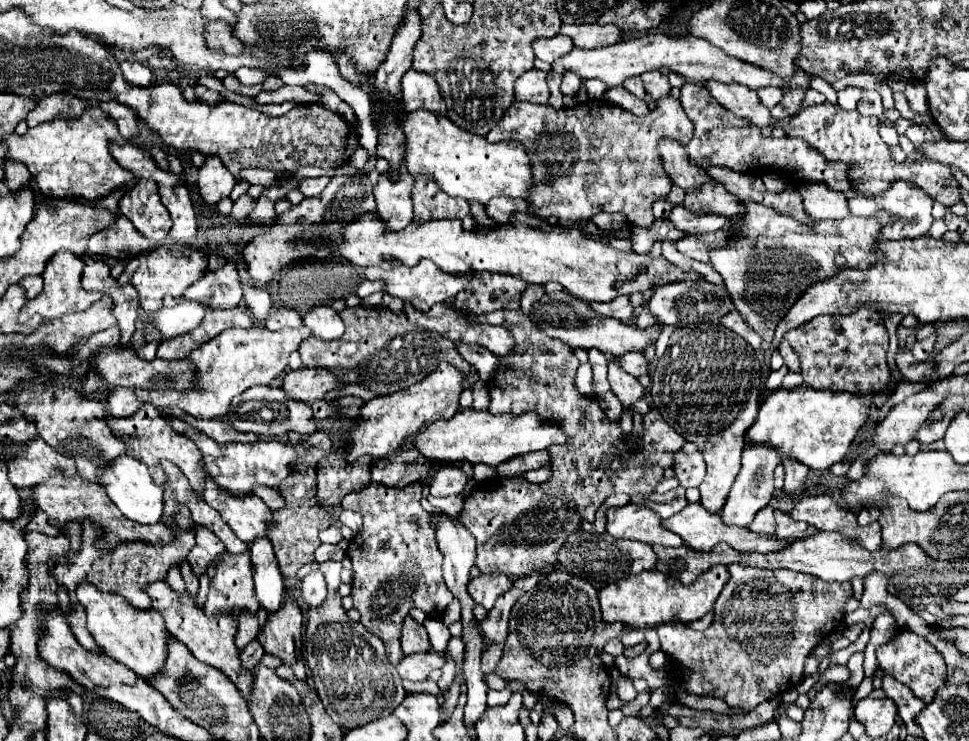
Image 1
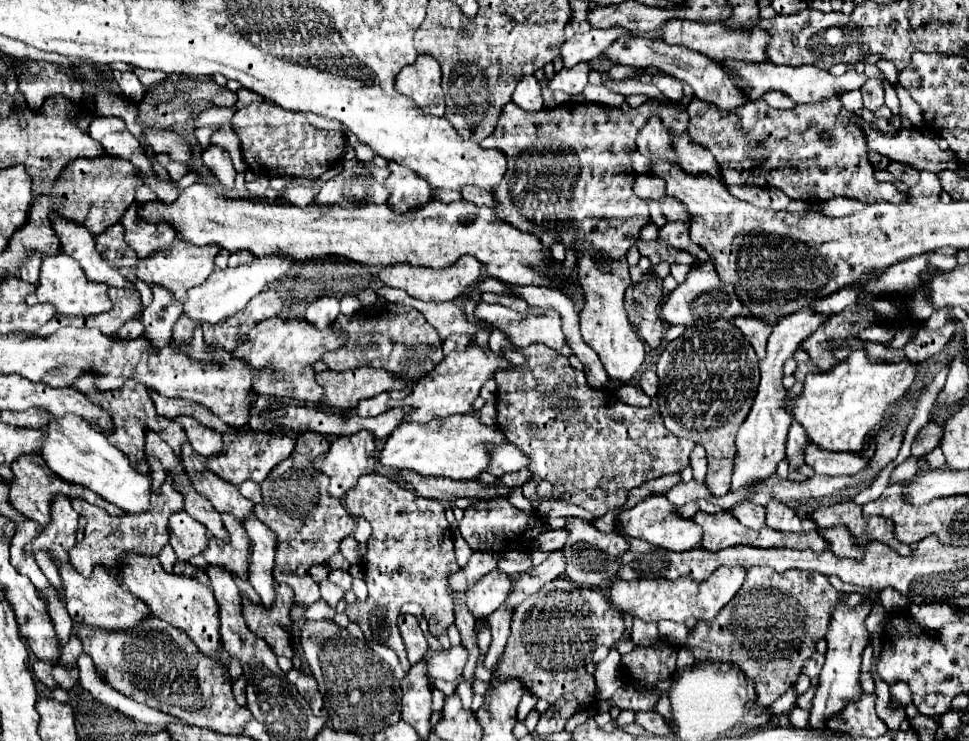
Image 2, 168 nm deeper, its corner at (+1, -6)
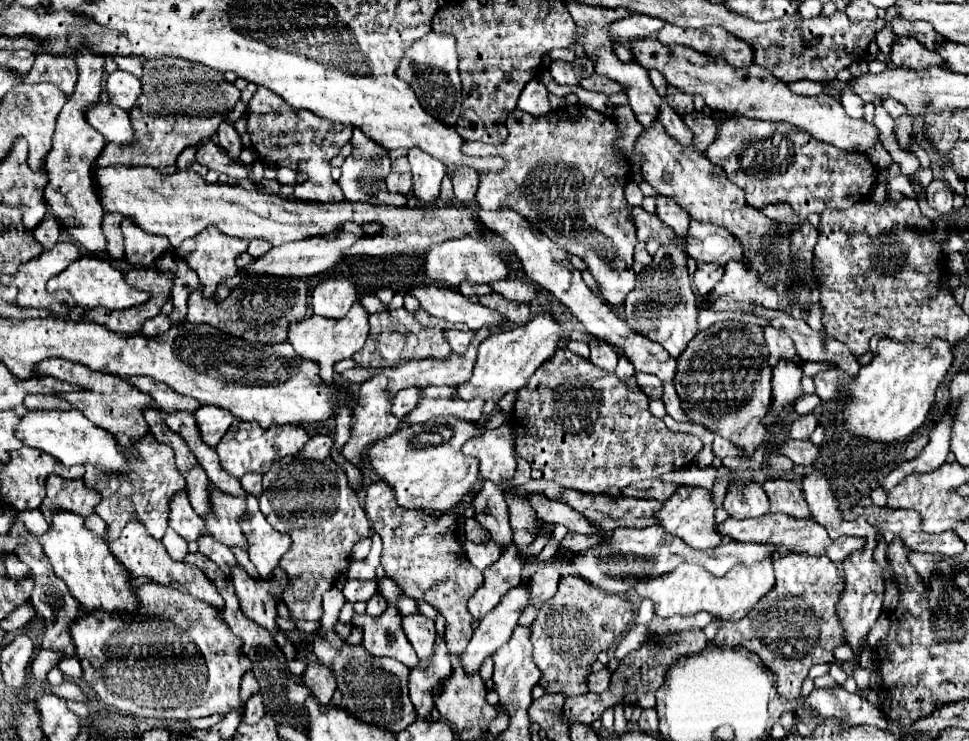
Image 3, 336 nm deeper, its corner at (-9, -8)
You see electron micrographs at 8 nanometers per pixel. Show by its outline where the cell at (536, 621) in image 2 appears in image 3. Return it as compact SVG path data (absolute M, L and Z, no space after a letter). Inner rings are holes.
M560 578L558 592L542 604L536 620L530 624L530 640L534 646L534 662L538 664L542 678L540 684L548 694L578 696L588 692L590 664L596 654L616 646L622 634L630 628L634 606L618 594L608 594L582 578ZM584 656L586 664L580 662Z

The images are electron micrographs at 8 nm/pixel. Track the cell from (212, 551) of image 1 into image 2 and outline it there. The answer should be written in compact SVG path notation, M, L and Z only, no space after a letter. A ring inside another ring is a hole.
M184 510L174 512L168 520L170 526L170 546L174 548L178 560L190 560L200 554L208 542L208 530L200 522L194 522Z

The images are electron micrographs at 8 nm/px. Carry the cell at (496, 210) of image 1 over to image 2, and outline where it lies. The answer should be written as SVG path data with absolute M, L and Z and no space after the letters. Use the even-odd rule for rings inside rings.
M468 184L468 186L462 186L462 198L464 200L470 200L470 202L474 202L476 206L490 206L490 208L494 208L494 198L492 198L492 194L488 192L488 190L484 190L484 188L478 188L478 186L474 186L474 184Z

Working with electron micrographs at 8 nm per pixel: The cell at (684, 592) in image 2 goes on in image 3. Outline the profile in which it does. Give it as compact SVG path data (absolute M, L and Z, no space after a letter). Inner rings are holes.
M766 558L758 564L752 564L750 568L746 568L744 564L738 564L724 578L712 576L708 570L700 568L698 564L680 564L676 572L670 572L646 582L638 582L636 592L642 598L652 600L654 612L662 618L668 618L674 614L692 616L698 612L710 612L714 618L720 618L720 620L740 620L764 594L772 590L772 586L774 586L772 560Z

